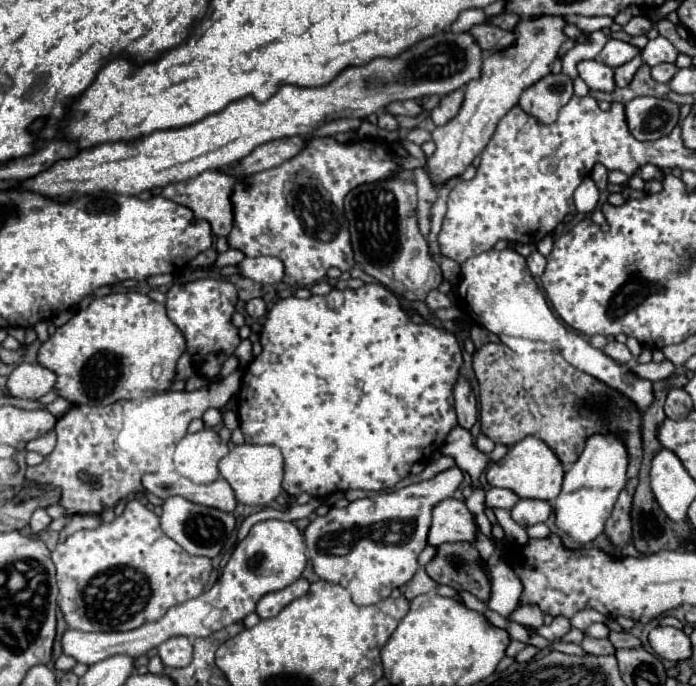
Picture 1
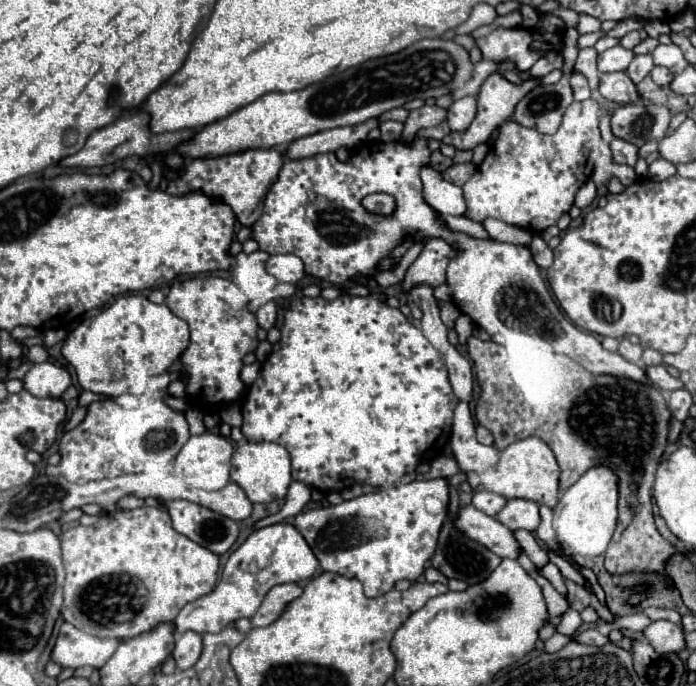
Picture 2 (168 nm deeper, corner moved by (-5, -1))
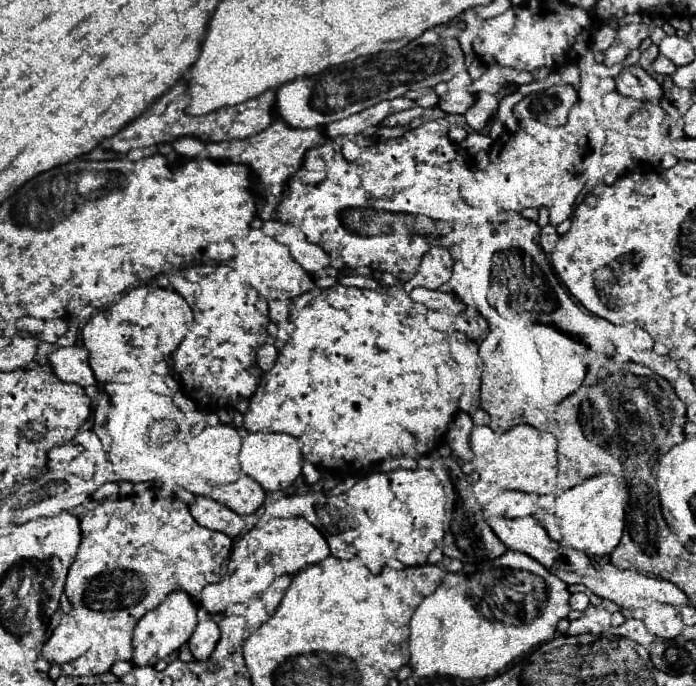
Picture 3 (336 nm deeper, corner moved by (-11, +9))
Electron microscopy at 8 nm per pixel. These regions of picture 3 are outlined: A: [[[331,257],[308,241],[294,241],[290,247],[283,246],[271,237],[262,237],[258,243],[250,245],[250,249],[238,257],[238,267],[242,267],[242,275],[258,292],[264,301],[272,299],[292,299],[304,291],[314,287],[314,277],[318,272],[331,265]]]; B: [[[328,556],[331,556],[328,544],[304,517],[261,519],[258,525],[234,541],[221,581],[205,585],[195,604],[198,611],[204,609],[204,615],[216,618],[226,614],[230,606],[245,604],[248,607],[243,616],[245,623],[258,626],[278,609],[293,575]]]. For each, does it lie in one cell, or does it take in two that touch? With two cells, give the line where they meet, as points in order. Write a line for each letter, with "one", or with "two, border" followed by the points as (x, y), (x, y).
A: two, border (287, 247), (289, 256), (312, 276)
B: two, border (292, 576), (287, 573), (281, 574), (262, 594), (254, 598), (247, 605)

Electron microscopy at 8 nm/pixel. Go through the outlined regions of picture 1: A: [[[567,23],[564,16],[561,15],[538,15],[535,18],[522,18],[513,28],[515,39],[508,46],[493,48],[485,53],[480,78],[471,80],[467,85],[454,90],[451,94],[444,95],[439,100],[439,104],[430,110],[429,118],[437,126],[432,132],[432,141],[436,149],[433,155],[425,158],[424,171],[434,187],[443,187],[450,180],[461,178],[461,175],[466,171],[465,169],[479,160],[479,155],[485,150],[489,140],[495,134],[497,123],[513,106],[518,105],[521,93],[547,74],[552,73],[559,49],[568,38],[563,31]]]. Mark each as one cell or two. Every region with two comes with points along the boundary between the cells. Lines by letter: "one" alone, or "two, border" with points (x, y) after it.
A: two, border (464, 87), (462, 103), (458, 111), (445, 123), (437, 126)

